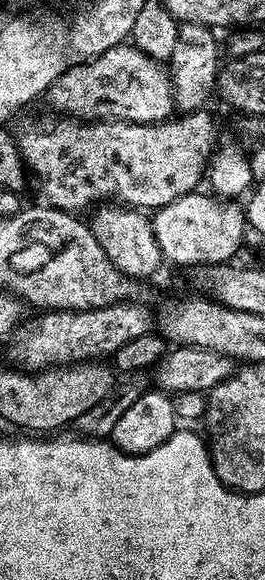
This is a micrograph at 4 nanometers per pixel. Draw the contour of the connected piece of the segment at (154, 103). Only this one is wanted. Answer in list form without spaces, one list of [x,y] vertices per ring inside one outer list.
[[[121,44],[82,62],[69,65],[58,80],[50,84],[46,101],[57,110],[57,115],[77,120],[99,120],[101,122],[133,122],[150,124],[167,122],[177,113],[176,88],[172,84],[169,67],[163,61],[152,59],[133,44]]]

